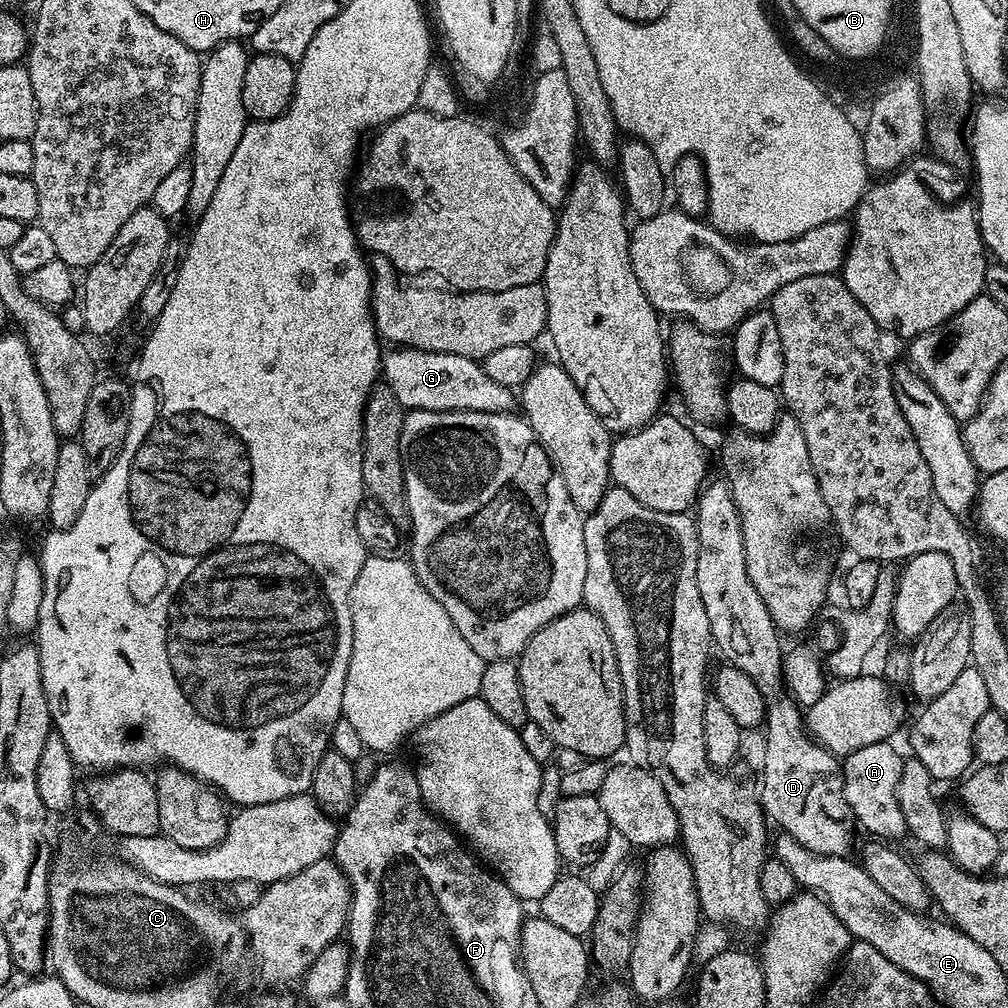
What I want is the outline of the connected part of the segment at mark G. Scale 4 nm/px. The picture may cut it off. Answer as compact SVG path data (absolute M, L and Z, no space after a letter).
M397 347L388 351L382 356L382 380L405 410L512 412L517 407L517 393L502 386L502 382L494 382L479 360L449 352L423 352L417 348Z

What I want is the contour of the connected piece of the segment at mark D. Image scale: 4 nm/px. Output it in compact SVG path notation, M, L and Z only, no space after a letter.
M715 479L700 493L700 499L697 500L694 505L694 519L696 529L698 530L698 594L702 594L702 606L706 606L706 618L710 618L713 645L718 647L719 652L721 650L724 654L723 659L727 661L727 663L733 664L738 670L742 670L742 674L750 674L754 686L758 686L758 690L762 690L762 694L764 695L764 706L766 709L766 727L763 729L763 732L765 731L764 784L762 780L758 788L760 805L764 807L765 817L767 817L775 827L777 824L777 826L780 827L779 831L783 833L783 835L794 838L799 844L806 846L806 850L810 850L815 856L847 857L849 853L851 853L848 851L852 848L852 828L854 829L854 821L852 819L852 811L850 810L850 802L846 802L846 794L844 793L844 769L836 755L832 752L827 752L821 744L817 744L816 741L808 735L805 713L802 711L800 705L788 695L788 689L784 687L784 657L782 655L782 647L780 648L781 633L778 631L775 622L770 618L770 610L766 610L766 602L762 602L762 594L758 594L754 582L750 582L750 574L746 574L746 550L742 546L742 518L738 514L738 506L732 497L732 489L728 487L723 479L714 480Z

